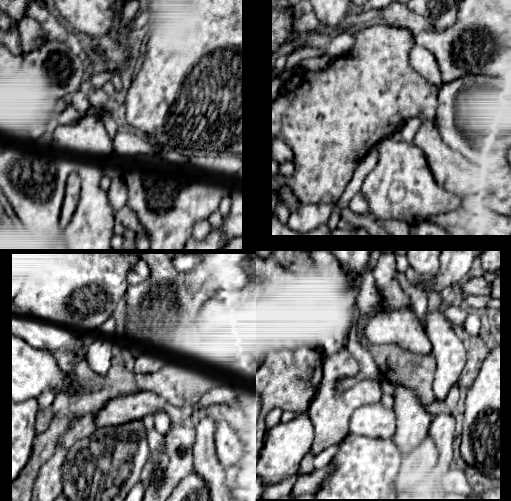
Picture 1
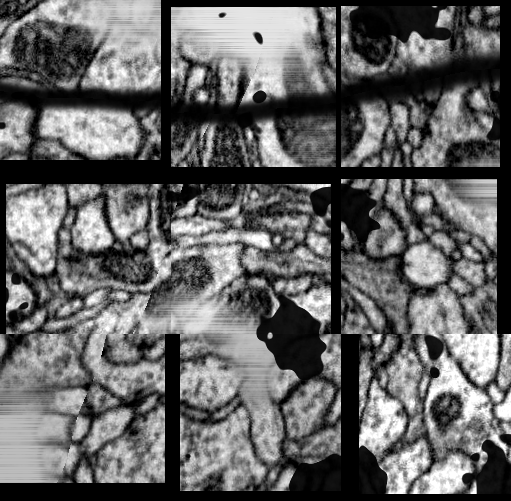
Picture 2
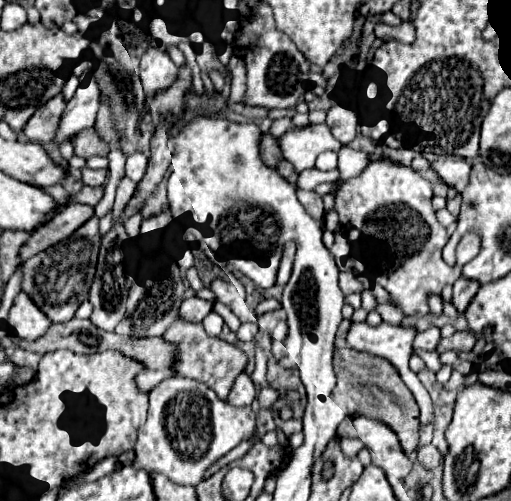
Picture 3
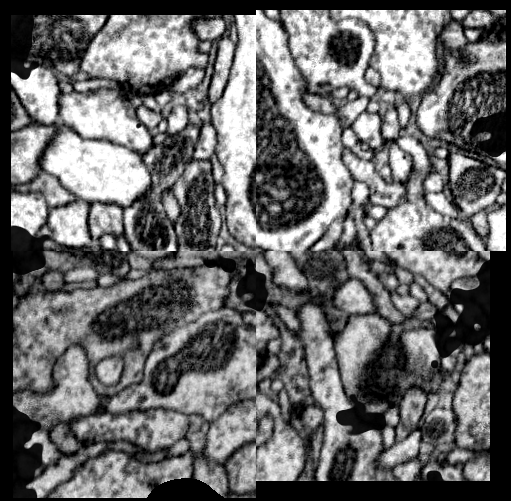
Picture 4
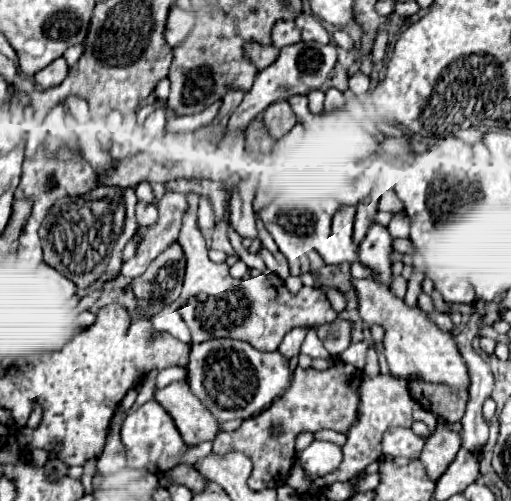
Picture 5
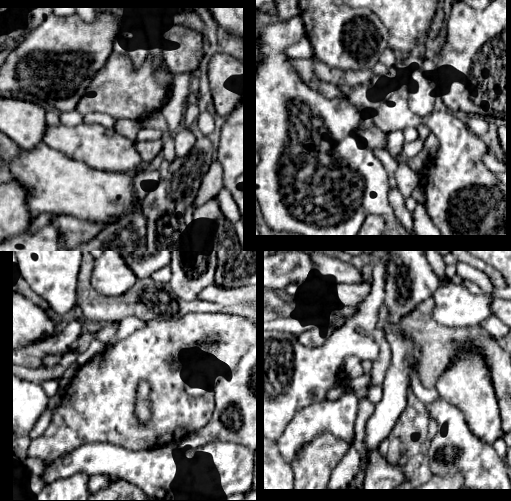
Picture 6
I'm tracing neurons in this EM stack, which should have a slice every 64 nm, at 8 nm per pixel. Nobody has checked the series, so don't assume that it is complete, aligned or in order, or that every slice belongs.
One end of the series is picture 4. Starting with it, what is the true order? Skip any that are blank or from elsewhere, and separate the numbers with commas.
4, 2, 6, 3, 1, 5

